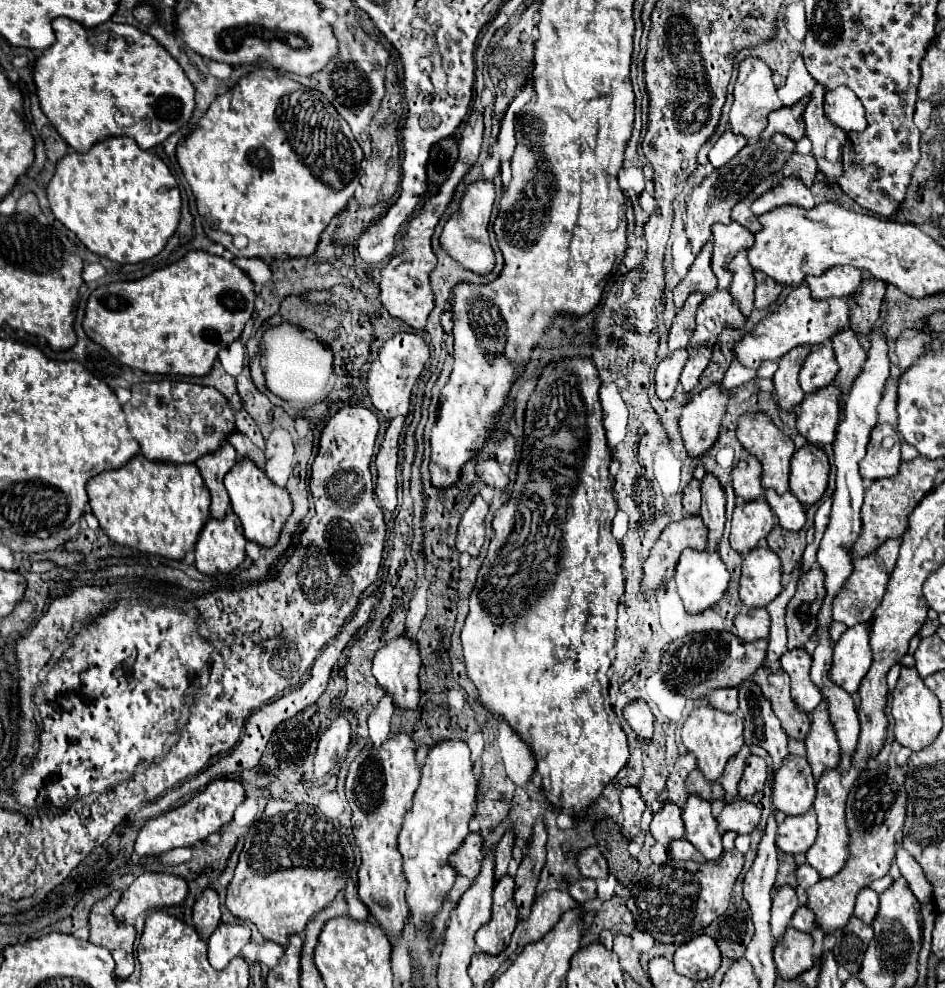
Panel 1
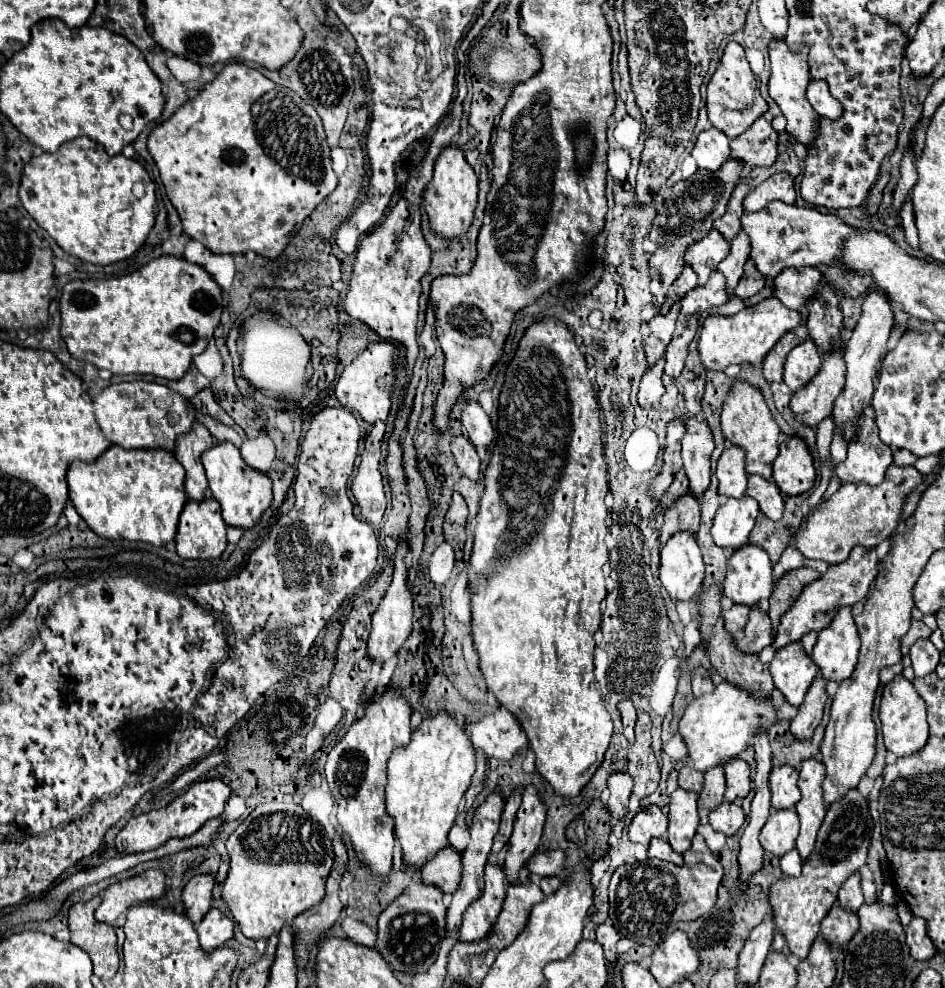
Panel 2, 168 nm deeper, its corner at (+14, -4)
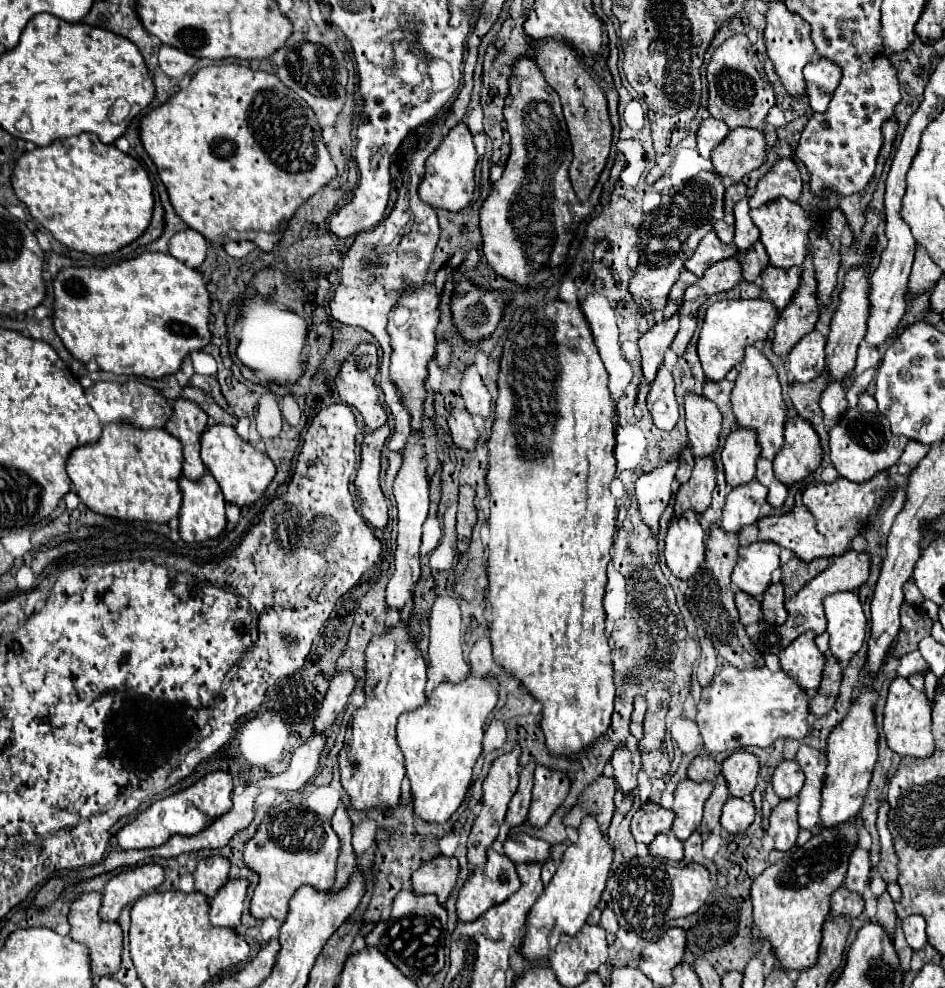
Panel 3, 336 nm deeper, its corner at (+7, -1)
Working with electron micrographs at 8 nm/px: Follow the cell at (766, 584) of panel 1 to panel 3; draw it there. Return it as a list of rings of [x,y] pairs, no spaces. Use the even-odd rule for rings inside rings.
[[[772,540],[752,542],[738,550],[738,564],[732,572],[732,584],[750,594],[762,596],[770,586],[772,572],[780,568],[780,546]]]

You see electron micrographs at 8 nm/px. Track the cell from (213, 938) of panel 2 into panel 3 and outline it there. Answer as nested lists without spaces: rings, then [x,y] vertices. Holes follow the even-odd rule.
[[[232,878],[216,892],[216,896],[212,898],[212,904],[210,904],[212,926],[236,928],[240,924],[242,906],[244,906],[248,886],[250,886],[250,880]]]

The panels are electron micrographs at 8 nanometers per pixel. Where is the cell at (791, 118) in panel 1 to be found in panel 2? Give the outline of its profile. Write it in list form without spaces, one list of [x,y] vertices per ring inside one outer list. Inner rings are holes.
[[[765,117],[757,119],[745,135],[739,135],[731,141],[731,157],[743,159],[745,167],[757,165],[773,165],[777,159],[779,131]]]

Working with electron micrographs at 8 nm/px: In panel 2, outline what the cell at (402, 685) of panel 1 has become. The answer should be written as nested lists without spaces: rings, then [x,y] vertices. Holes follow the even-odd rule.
[[[401,543],[397,553],[395,553],[395,573],[393,573],[393,581],[383,597],[383,601],[379,603],[375,615],[373,615],[373,629],[367,641],[367,655],[371,659],[381,659],[381,663],[385,663],[387,659],[399,655],[403,643],[407,641],[407,637],[411,635],[411,615],[413,615],[413,595],[411,589],[407,585],[407,565],[405,565],[405,555],[407,555],[407,545]]]

